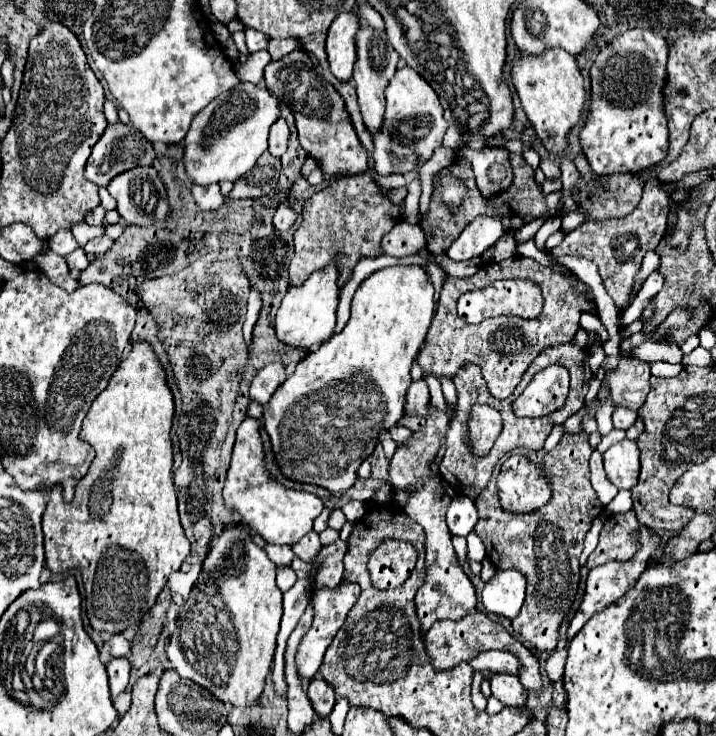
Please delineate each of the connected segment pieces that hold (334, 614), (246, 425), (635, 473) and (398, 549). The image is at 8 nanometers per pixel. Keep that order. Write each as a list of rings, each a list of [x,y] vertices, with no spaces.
[[[345,582],[345,584],[339,584],[331,590],[317,590],[313,594],[313,612],[315,612],[315,618],[313,618],[313,626],[309,628],[309,632],[303,636],[301,640],[301,646],[297,648],[297,656],[295,656],[295,662],[297,662],[297,674],[301,678],[303,684],[309,684],[317,672],[319,672],[319,666],[323,662],[323,654],[325,650],[329,648],[329,642],[333,640],[333,636],[337,634],[337,630],[343,626],[345,618],[347,618],[347,612],[353,608],[353,604],[357,602],[361,590],[355,582]]]
[[[245,418],[237,428],[237,440],[233,448],[231,468],[227,472],[227,482],[223,488],[223,498],[227,508],[241,514],[241,520],[261,534],[269,544],[295,544],[305,534],[313,530],[313,520],[321,514],[323,502],[309,492],[287,490],[265,472],[263,464],[263,444],[259,434],[259,420]]]
[[[621,440],[613,444],[605,454],[605,472],[607,478],[621,490],[631,490],[639,478],[639,448],[633,440]]]
[[[385,538],[367,562],[373,586],[379,590],[401,586],[413,572],[417,556],[417,551],[409,542]]]

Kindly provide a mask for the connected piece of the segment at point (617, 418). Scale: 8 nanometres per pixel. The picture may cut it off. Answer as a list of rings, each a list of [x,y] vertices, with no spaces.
[[[617,406],[615,412],[613,412],[613,428],[621,428],[621,430],[627,430],[635,424],[637,420],[637,412],[631,412],[623,406]]]

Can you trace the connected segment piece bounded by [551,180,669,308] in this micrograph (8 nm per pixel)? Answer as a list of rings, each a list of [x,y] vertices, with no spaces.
[[[647,180],[643,198],[639,206],[627,214],[625,218],[617,218],[613,222],[583,222],[573,232],[569,232],[559,246],[551,250],[553,256],[565,256],[565,254],[577,254],[579,258],[587,258],[597,264],[601,280],[605,284],[605,290],[615,300],[617,308],[623,308],[631,294],[631,284],[641,268],[641,260],[647,250],[653,250],[657,242],[661,240],[661,234],[665,234],[665,224],[669,216],[669,196],[661,190],[659,180]]]

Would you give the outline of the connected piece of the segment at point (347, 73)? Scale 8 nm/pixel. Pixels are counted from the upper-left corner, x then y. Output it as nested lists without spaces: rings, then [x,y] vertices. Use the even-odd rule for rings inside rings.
[[[355,12],[339,14],[327,32],[325,52],[327,52],[329,68],[333,76],[341,82],[349,82],[353,74],[353,58],[355,58],[353,30],[357,30],[357,22],[359,18]]]

